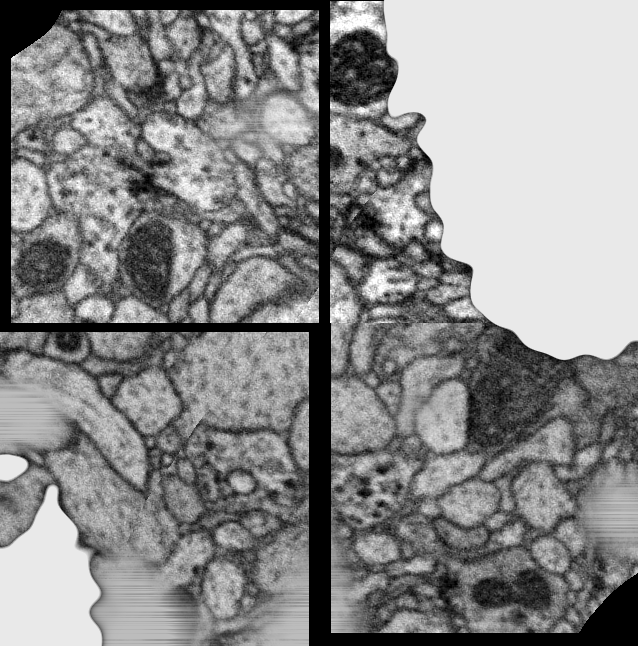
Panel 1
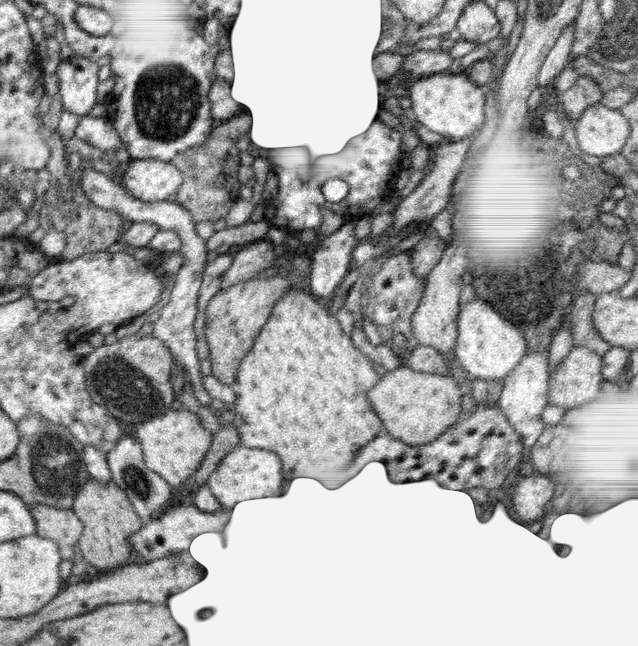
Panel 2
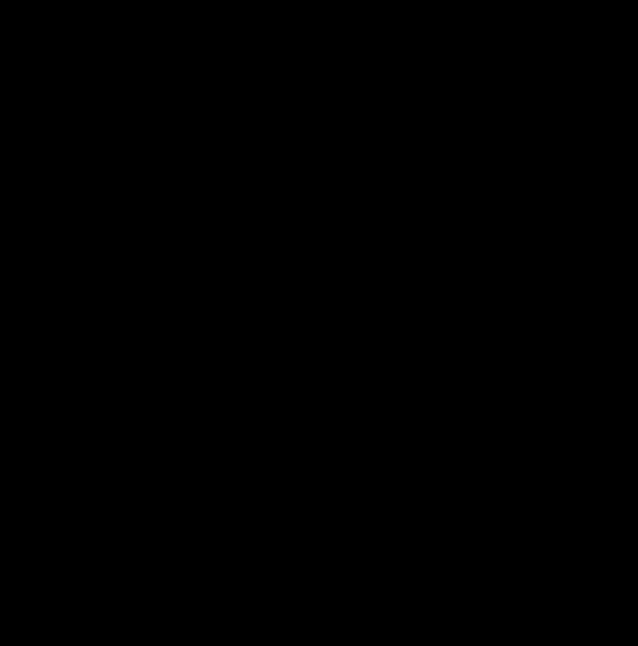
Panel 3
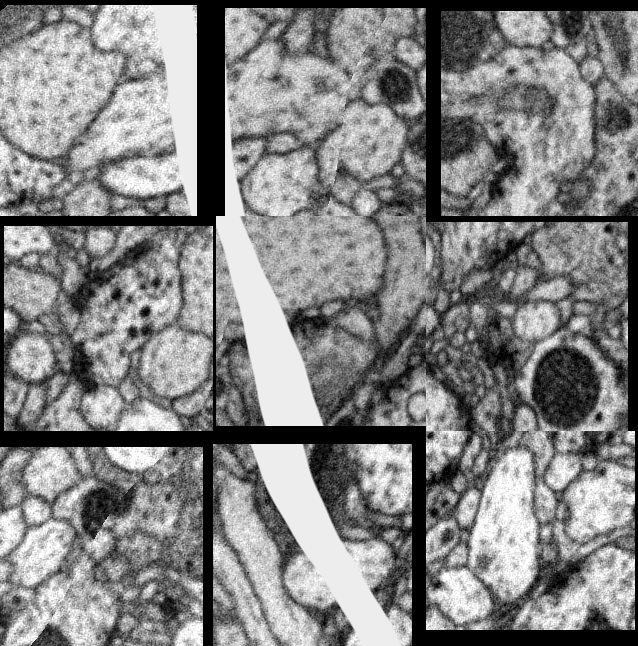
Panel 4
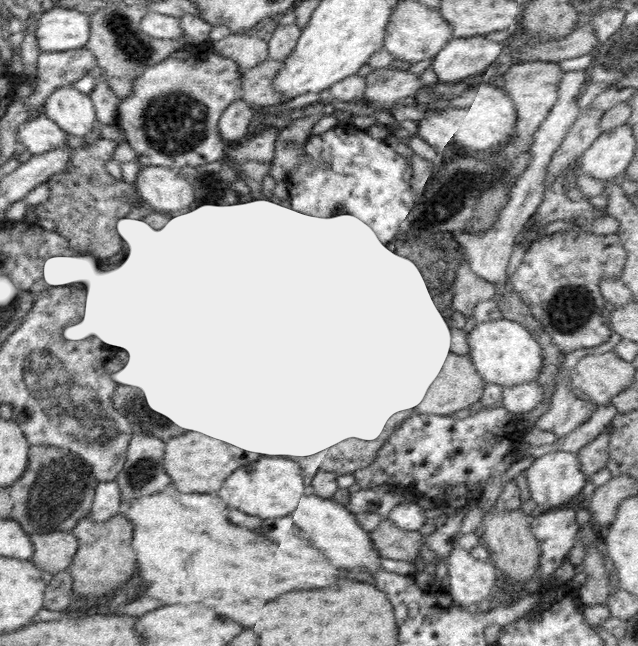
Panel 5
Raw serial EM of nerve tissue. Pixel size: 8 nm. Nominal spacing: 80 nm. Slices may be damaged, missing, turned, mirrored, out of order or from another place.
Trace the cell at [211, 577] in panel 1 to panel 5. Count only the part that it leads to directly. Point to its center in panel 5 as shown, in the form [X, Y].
[470, 580]

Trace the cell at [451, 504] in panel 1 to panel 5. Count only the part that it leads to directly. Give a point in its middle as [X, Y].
[601, 377]

